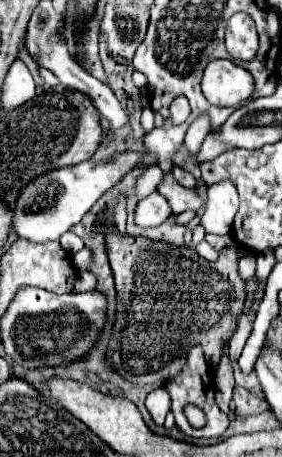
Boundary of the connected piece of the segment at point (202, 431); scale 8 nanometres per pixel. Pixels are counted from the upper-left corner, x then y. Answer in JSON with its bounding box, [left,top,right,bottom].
[163,344,227,438]

